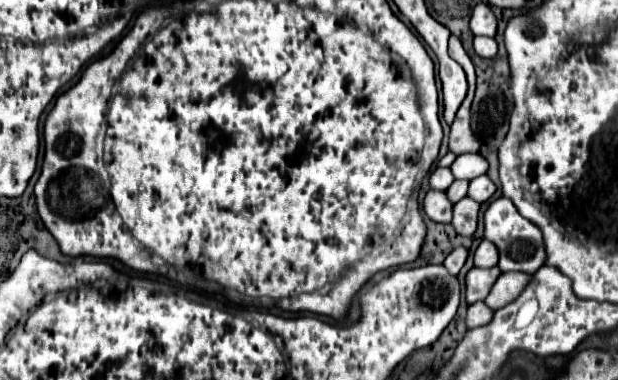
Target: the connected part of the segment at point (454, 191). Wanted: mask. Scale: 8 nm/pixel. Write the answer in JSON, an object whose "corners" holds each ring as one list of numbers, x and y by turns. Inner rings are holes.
{"corners":[[455,181,449,189,447,189,447,195,453,203,461,201,465,195,467,195,467,189,469,189,469,181]]}

